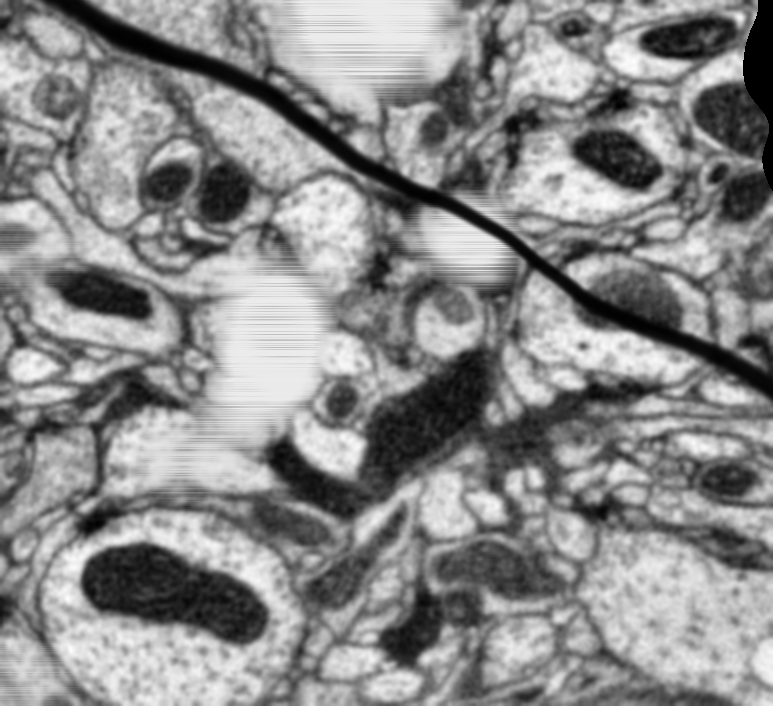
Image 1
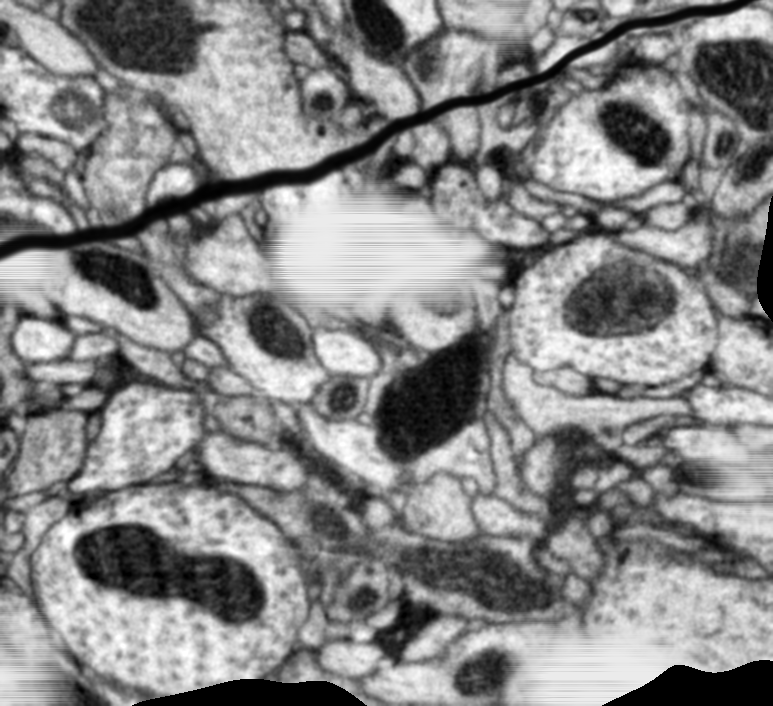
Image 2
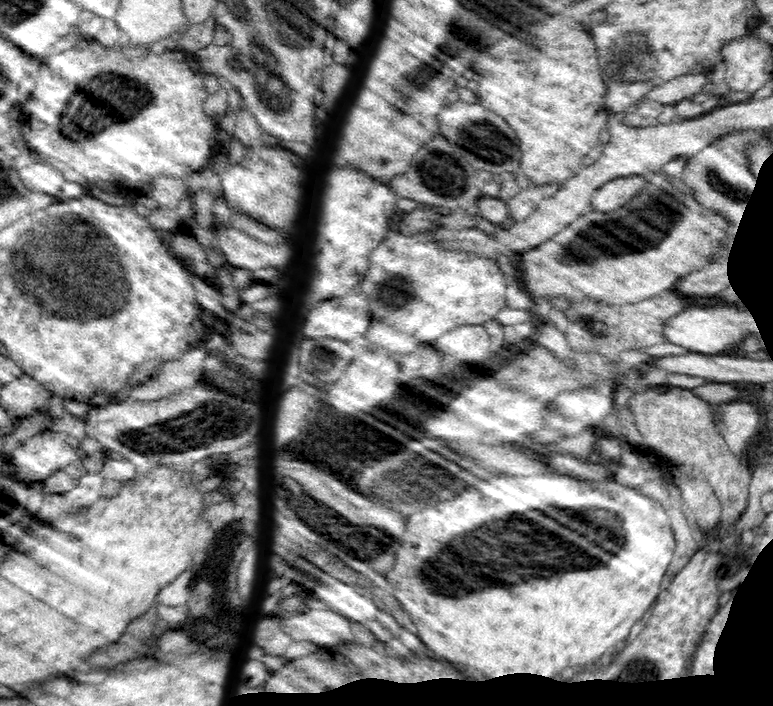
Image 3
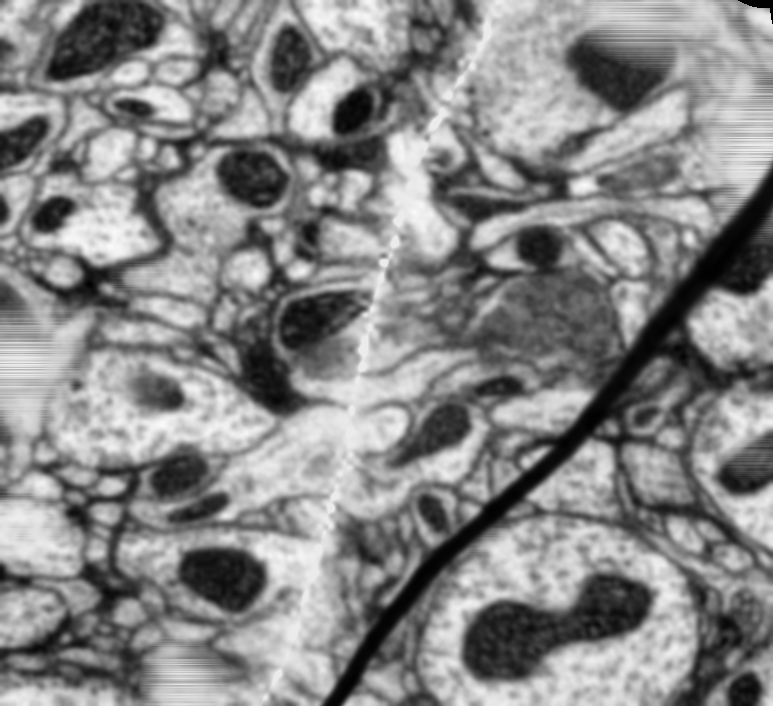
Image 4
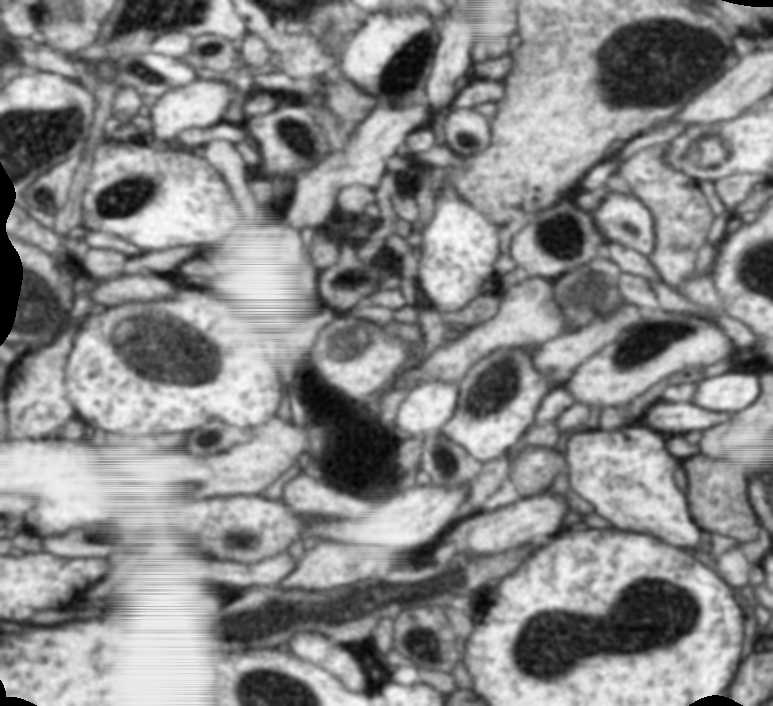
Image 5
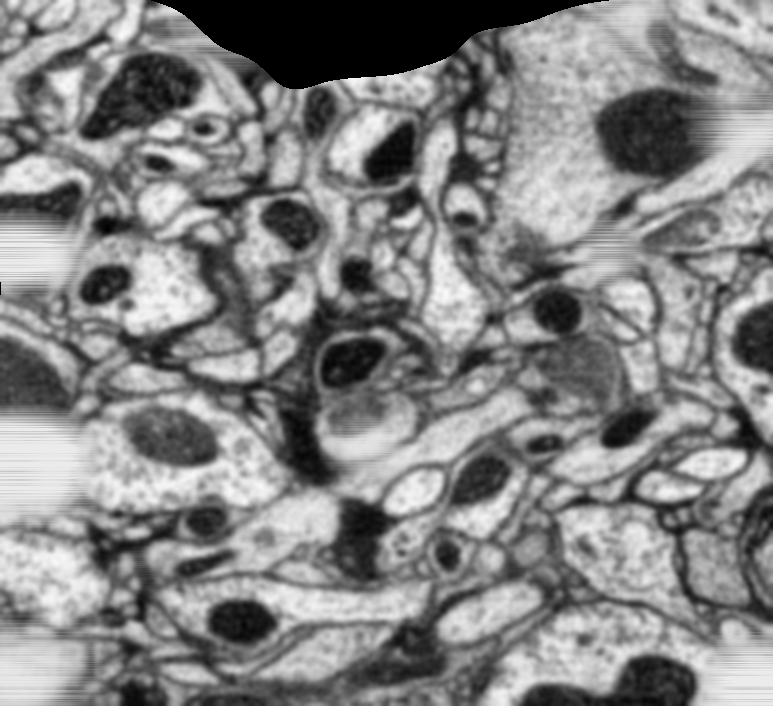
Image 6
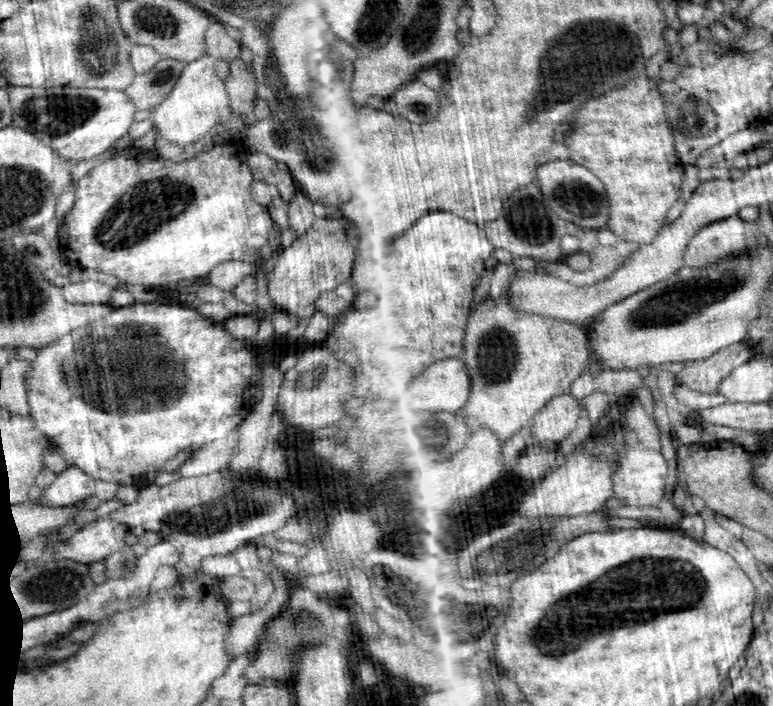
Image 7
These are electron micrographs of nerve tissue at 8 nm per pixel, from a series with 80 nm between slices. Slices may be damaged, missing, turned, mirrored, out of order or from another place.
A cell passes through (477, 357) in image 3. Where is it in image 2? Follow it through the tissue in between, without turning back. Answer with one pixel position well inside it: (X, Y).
(223, 381)

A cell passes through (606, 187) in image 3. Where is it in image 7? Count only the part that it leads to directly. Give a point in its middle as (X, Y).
(730, 236)

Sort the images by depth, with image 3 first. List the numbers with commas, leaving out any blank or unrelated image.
3, 7, 1, 2, 5, 6, 4

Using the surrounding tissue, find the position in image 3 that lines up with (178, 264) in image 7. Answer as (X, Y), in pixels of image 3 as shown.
(119, 167)

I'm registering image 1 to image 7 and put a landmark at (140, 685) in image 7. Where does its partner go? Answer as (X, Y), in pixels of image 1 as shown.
(657, 595)

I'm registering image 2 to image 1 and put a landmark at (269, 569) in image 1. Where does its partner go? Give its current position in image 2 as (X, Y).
(263, 545)

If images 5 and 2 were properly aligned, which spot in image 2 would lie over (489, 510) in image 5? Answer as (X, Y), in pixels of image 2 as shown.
(300, 460)

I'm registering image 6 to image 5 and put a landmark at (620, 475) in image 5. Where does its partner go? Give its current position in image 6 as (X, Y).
(621, 544)

